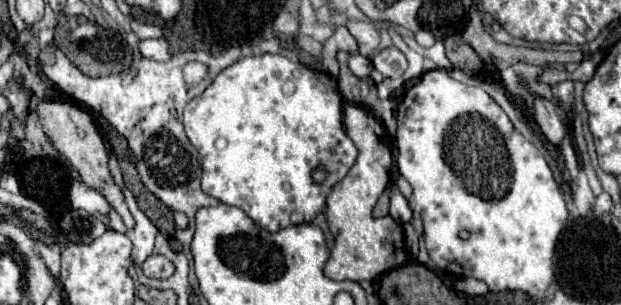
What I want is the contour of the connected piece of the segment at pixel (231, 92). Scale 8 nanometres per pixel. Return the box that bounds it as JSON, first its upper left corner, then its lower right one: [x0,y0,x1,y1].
[184,54,358,232]

